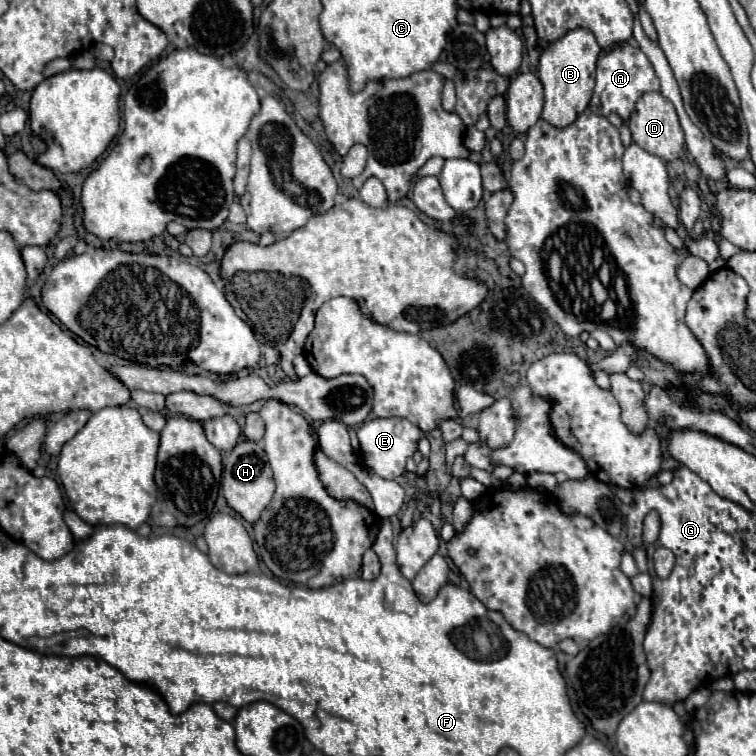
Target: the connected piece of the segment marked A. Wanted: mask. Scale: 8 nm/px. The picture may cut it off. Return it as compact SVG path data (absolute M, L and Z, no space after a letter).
M622 43L598 59L598 63L596 63L596 87L594 87L594 95L590 101L590 109L594 113L602 113L602 115L618 113L622 117L624 125L620 129L622 131L620 135L624 147L628 147L632 143L631 132L626 121L629 121L634 103L648 91L660 91L660 81L654 73L654 67L648 61L648 57L638 49L638 45Z

